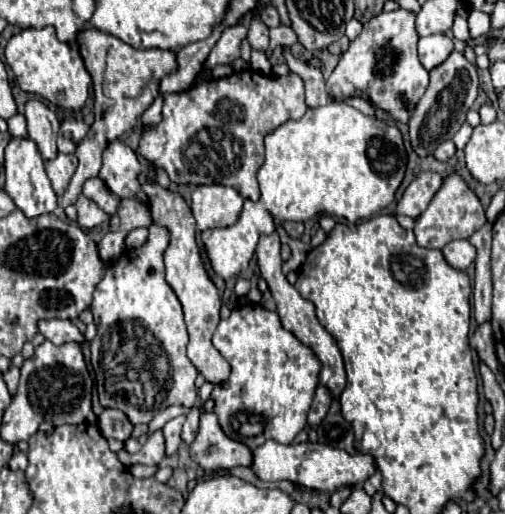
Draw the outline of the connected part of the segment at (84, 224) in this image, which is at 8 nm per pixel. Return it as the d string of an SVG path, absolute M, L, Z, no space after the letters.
M79 195L75 207L77 207L77 223L79 223L81 229L93 229L93 227L97 227L97 225L101 225L103 221L109 219L109 215L105 211L101 211L85 195Z

